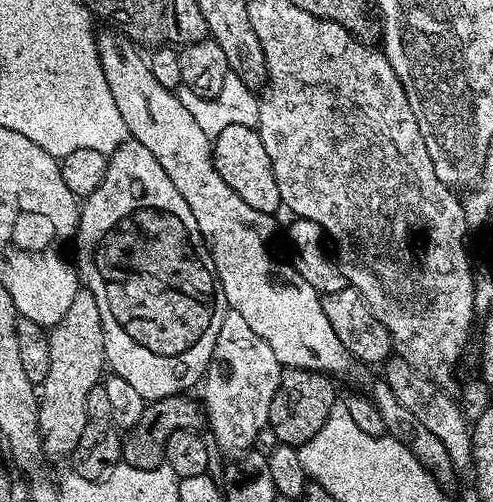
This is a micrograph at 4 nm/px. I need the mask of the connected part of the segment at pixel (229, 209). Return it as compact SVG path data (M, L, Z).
M106 30L103 34L101 31L97 35L97 39L100 64L104 68L104 80L108 80L108 92L112 92L112 100L116 100L116 107L120 110L120 116L123 117L124 124L127 126L128 135L133 141L144 144L144 148L148 148L148 152L152 152L152 156L156 156L160 168L164 168L164 172L168 172L168 180L172 180L172 184L176 184L176 192L180 192L180 196L184 196L184 200L188 200L188 208L192 208L192 216L196 216L196 224L200 228L202 237L208 243L208 249L214 261L214 271L226 297L227 307L240 312L240 316L244 316L245 322L252 327L252 332L256 332L256 336L260 336L264 340L264 344L268 344L268 348L272 348L276 360L284 368L318 370L334 380L343 378L344 381L351 382L358 390L366 390L378 382L378 387L374 390L374 402L378 405L378 414L382 417L383 424L386 425L387 430L385 431L391 437L402 439L420 462L424 463L427 469L439 479L446 480L450 474L453 475L451 457L445 451L443 441L437 439L428 428L420 424L416 416L412 415L412 412L409 412L392 396L392 392L385 384L379 384L379 375L377 378L370 371L373 369L367 363L353 358L348 352L348 348L344 348L340 336L336 336L336 332L332 332L332 324L328 324L328 316L324 316L324 308L318 290L312 288L312 284L308 284L308 280L304 280L304 276L293 272L281 274L274 267L274 262L270 259L270 250L266 247L266 238L270 238L274 234L275 219L264 212L256 212L256 208L244 204L244 200L240 200L240 196L236 196L236 192L232 192L232 188L228 188L224 176L220 176L220 172L216 172L214 167L211 135L206 134L204 128L200 128L200 124L196 124L192 112L188 112L188 108L184 108L184 104L178 99L177 93L164 88L160 84L160 80L156 80L156 76L152 76L149 61L143 55L141 58L137 54L139 51L135 49L132 42L132 47L130 47L130 42L124 35L117 34L114 30Z

